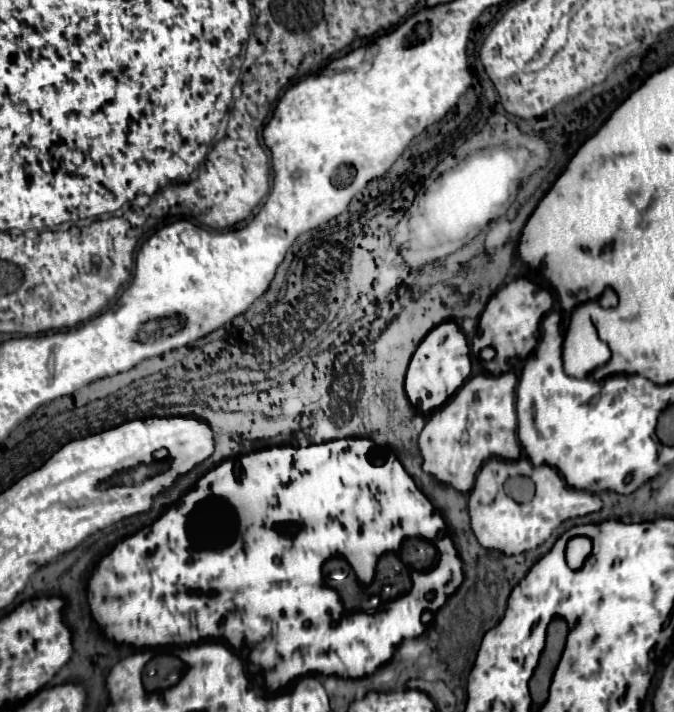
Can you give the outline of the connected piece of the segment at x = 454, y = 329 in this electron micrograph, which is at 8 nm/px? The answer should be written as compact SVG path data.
M441 323L423 339L423 343L417 347L407 379L405 379L405 393L409 403L423 415L431 415L437 407L447 403L469 379L471 375L471 357L469 357L469 347L465 341L465 335L459 331L457 323Z

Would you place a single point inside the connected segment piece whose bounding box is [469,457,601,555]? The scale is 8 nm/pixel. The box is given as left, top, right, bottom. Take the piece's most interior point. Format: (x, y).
(501, 524)

